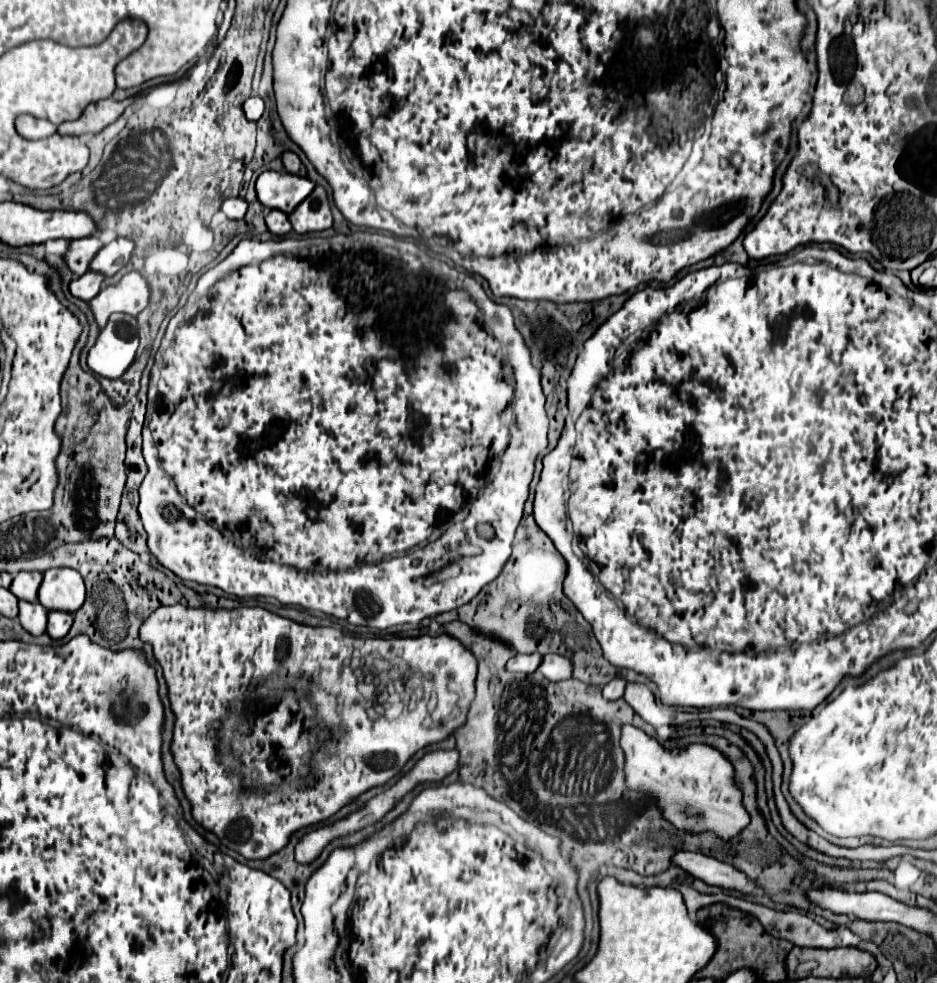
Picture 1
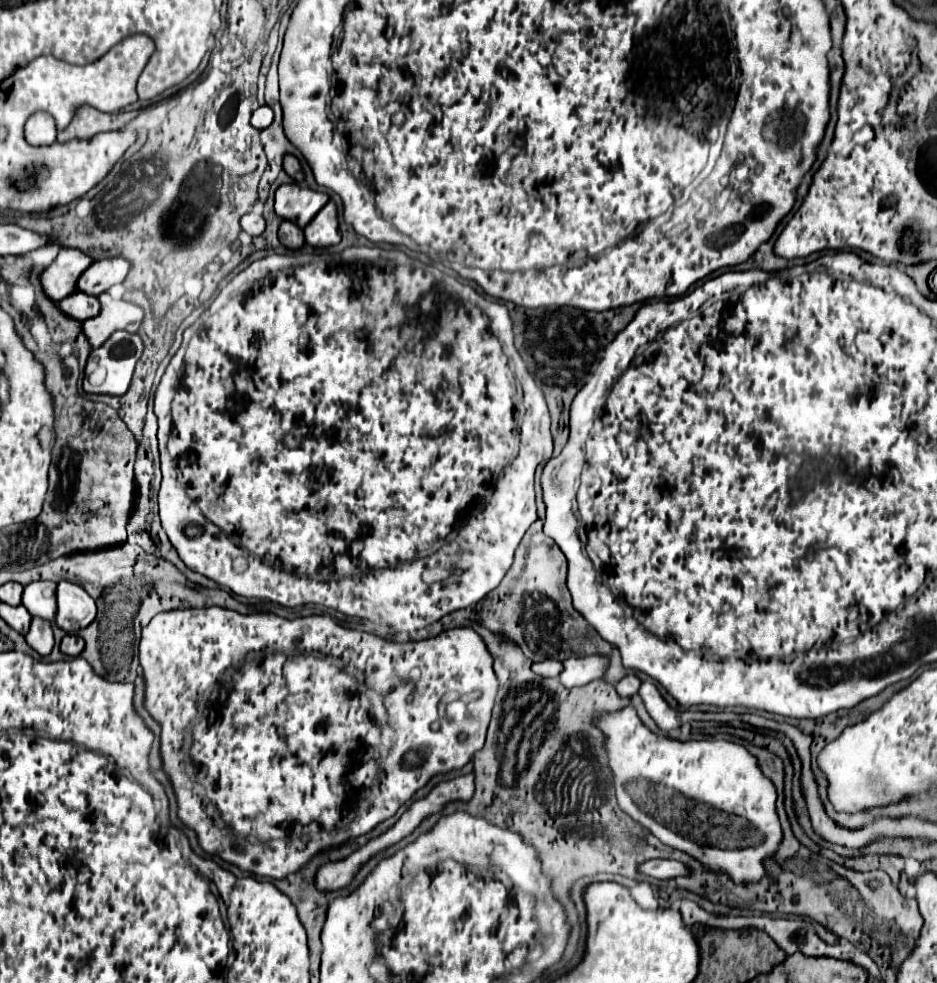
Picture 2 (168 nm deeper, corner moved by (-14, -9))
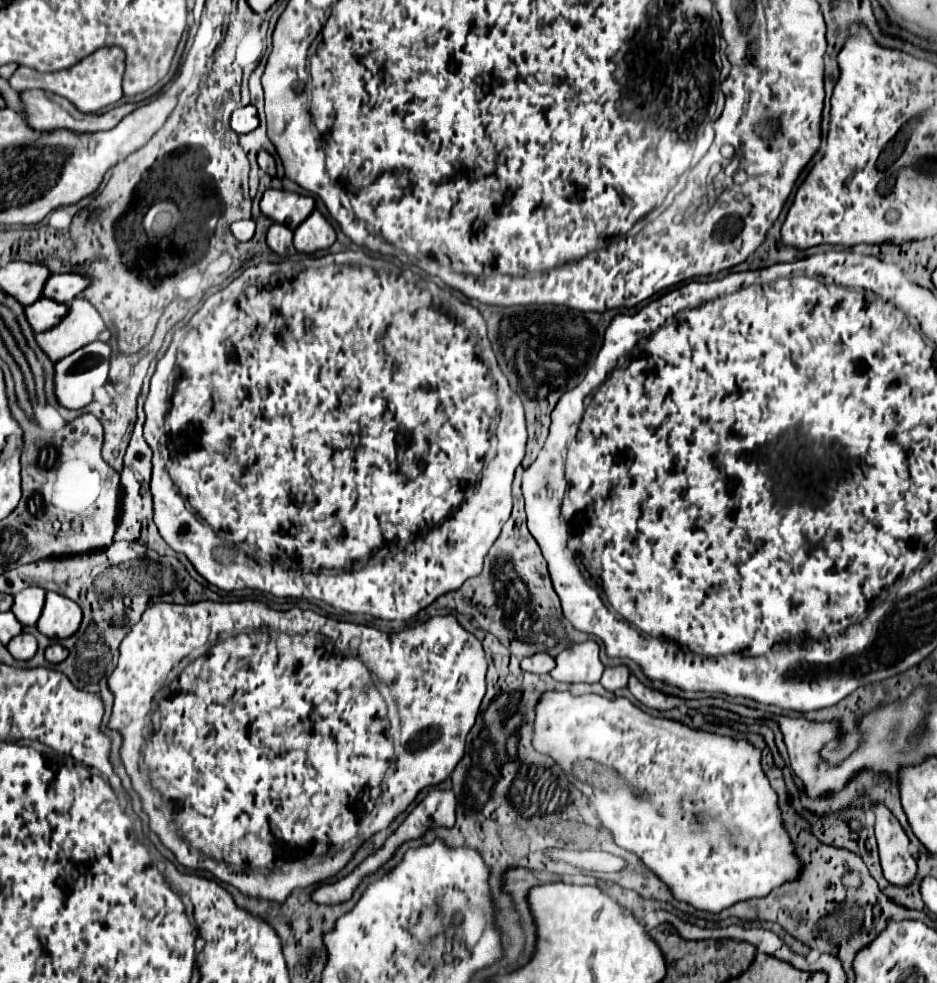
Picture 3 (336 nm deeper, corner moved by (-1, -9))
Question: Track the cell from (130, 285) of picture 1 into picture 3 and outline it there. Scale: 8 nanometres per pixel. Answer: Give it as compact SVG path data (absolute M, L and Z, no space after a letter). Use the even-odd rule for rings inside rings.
M80 295L70 303L70 313L54 329L36 333L38 345L52 361L60 361L98 339L108 341L110 331L94 305Z

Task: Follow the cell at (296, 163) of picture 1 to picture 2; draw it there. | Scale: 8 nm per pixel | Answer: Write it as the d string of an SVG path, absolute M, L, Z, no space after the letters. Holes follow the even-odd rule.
M285 155L285 157L283 157L283 169L285 169L285 173L287 173L291 179L295 179L295 181L301 181L301 179L303 179L301 165L299 165L299 161L297 161L295 155Z

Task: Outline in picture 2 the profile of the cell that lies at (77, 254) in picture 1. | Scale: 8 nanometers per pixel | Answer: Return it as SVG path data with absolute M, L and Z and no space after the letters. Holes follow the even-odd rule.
M61 249L55 261L39 275L43 293L51 301L59 301L71 295L73 291L77 291L75 281L91 265L91 261L93 261L91 257L79 253L77 249Z

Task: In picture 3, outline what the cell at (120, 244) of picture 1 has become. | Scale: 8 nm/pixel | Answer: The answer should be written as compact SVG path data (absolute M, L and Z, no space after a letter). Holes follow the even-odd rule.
M58 273L48 277L42 295L60 303L70 303L76 295L80 295L90 285L90 281L92 277L80 273Z

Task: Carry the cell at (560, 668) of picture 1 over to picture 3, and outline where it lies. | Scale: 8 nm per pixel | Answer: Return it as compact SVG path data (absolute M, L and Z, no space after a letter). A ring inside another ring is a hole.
M596 641L576 643L556 657L556 667L550 675L562 683L596 683L604 671L598 653L600 647Z

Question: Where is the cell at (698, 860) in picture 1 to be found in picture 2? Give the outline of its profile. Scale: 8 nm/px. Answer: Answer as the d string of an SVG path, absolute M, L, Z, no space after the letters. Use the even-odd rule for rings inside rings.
M649 859L649 861L643 861L637 869L643 875L649 875L653 879L673 879L687 873L685 865L671 859Z

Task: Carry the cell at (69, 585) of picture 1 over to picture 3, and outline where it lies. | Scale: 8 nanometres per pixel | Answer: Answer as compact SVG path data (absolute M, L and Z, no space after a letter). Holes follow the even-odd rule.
M48 591L44 611L36 627L50 639L66 639L72 633L76 633L80 621L82 621L82 609L78 603L70 601L68 597L62 597L60 593Z

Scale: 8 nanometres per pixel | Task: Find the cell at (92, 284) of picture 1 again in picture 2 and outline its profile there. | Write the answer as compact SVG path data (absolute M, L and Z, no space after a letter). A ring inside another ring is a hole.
M75 291L69 297L57 301L55 305L63 315L67 315L67 317L71 317L75 321L85 321L85 319L91 319L91 317L99 315L97 297L91 297L91 295L79 293L79 291Z

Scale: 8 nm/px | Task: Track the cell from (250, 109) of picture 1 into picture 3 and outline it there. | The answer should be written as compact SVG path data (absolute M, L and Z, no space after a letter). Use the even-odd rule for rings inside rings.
M246 105L246 107L240 107L232 113L232 119L230 119L230 125L232 129L238 133L238 135L244 135L244 133L250 133L258 127L258 113L256 113L256 107L254 105Z

